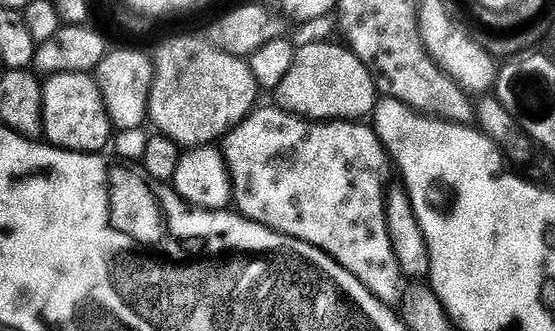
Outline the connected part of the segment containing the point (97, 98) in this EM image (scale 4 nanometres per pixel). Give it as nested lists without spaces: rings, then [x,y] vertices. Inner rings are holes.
[[[87,73],[52,74],[43,83],[44,87],[44,132],[43,137],[53,146],[61,150],[73,150],[75,154],[100,154],[103,146],[113,141],[114,127],[108,119],[100,89],[96,87],[95,77]]]

